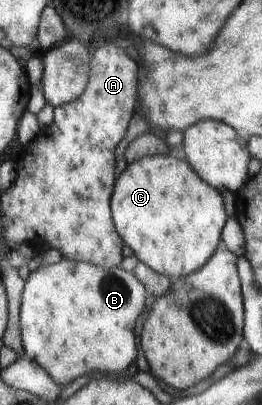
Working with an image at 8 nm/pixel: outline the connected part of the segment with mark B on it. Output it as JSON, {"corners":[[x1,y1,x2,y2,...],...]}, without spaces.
{"corners":[[63,259,57,264,41,265,41,267,29,277,24,292,23,306,21,309,23,344,27,349,27,355,35,359,43,368,46,368,46,371,49,371,49,374,61,387,70,385,70,383,76,381,78,377,84,377,84,375,108,376,112,374,122,378,125,371,128,371,134,363,139,361,138,355,142,355,142,347,138,347,136,327,138,327,138,321,140,321,144,309,146,309,146,291,144,291,144,284,140,281,139,276,126,271,124,268,101,268,90,262,79,262,69,259]]}

